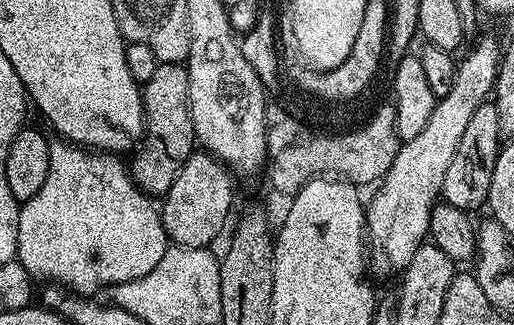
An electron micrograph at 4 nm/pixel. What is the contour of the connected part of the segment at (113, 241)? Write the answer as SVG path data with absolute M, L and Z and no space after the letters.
M52 141L49 142L50 149L50 170L46 172L46 182L43 183L42 189L38 189L38 193L34 193L34 197L30 197L22 204L20 209L20 216L18 217L18 245L16 246L16 259L32 274L33 280L40 281L40 279L48 279L49 284L59 285L69 292L75 293L80 297L95 296L95 291L99 287L109 289L116 283L134 281L135 278L144 277L146 273L150 273L158 261L162 260L162 255L166 253L170 246L170 240L164 222L151 198L145 195L143 191L137 187L136 182L132 180L129 168L124 167L119 163L117 156L112 153L101 153L91 149L77 147L75 143L67 141Z

